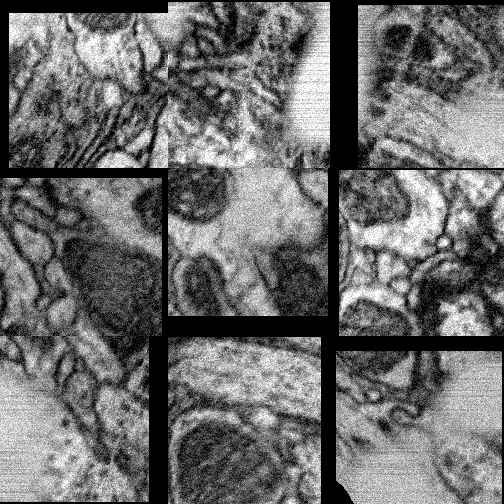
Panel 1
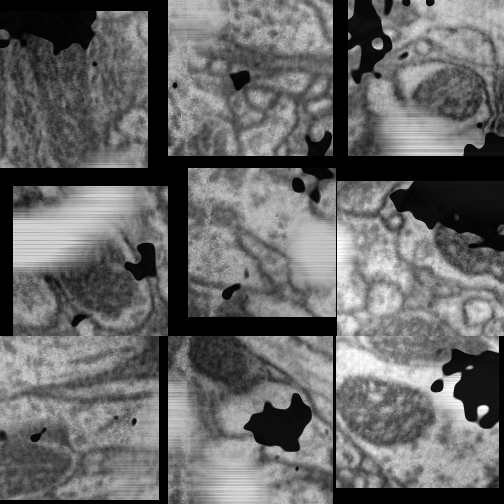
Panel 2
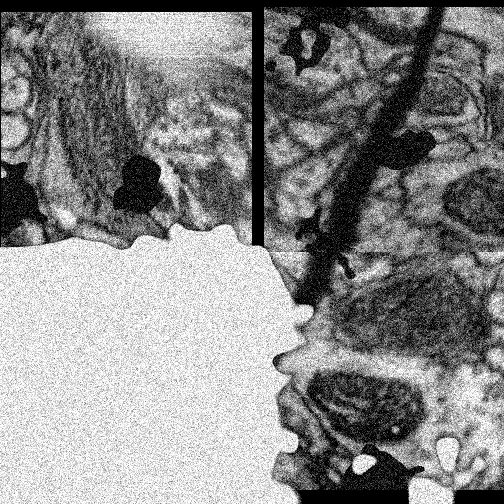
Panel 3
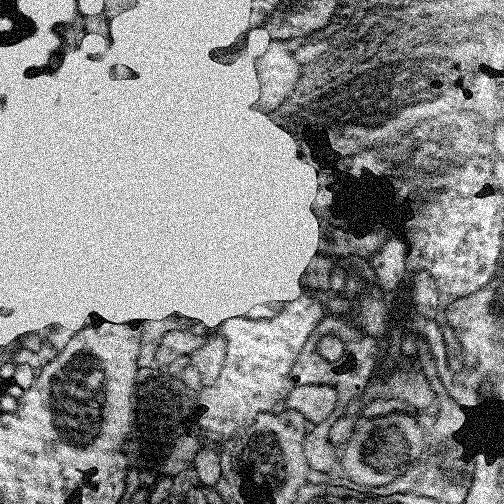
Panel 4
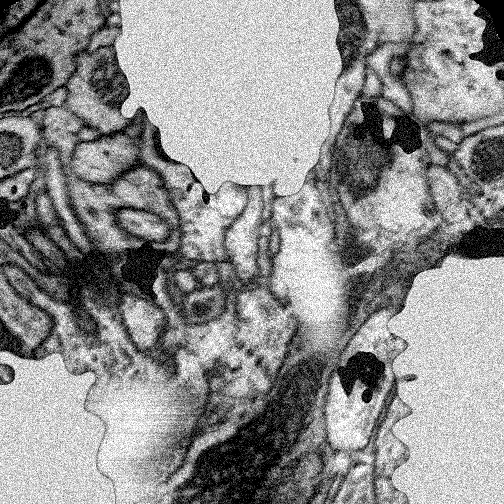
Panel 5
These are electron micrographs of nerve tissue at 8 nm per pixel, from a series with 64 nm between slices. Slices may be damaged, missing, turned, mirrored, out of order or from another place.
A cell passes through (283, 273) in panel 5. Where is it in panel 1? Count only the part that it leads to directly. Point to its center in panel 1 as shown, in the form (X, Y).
(127, 425)

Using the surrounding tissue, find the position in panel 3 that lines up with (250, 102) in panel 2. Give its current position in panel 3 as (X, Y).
(291, 136)

